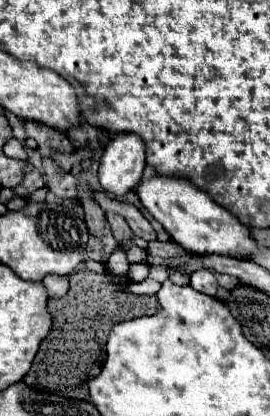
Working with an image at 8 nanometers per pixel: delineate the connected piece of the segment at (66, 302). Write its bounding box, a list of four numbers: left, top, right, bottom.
[24,270,158,400]

